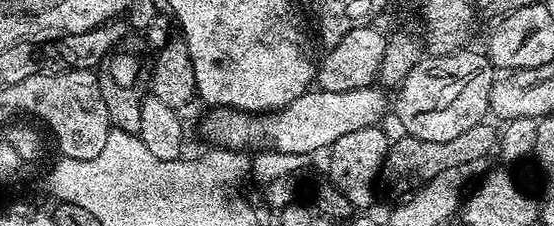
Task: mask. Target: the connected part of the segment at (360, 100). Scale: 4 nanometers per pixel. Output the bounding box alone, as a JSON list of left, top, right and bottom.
[204,86,390,156]

